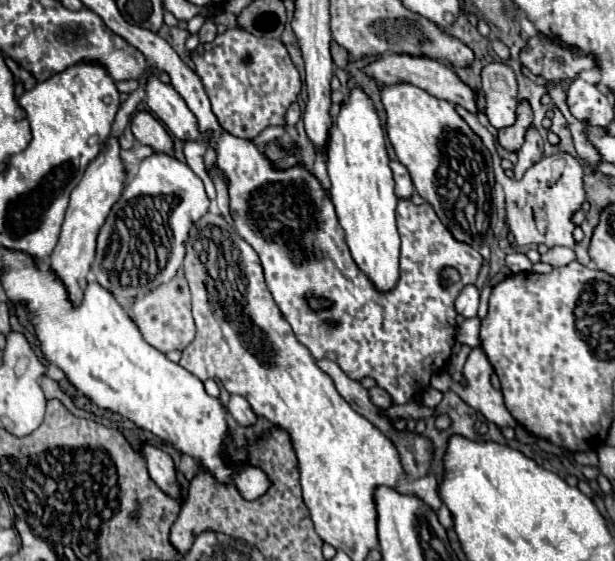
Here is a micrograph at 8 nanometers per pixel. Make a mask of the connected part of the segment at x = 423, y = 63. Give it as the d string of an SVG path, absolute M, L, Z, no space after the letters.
M384 54L378 60L370 62L366 68L362 68L364 74L368 74L372 80L376 80L378 84L394 84L394 82L410 82L422 90L426 90L428 94L436 96L436 98L444 98L452 104L460 104L464 106L468 112L472 112L474 116L478 114L478 106L476 106L476 96L472 92L472 88L468 84L464 84L458 74L442 60L434 60L428 56L398 56L398 54Z

